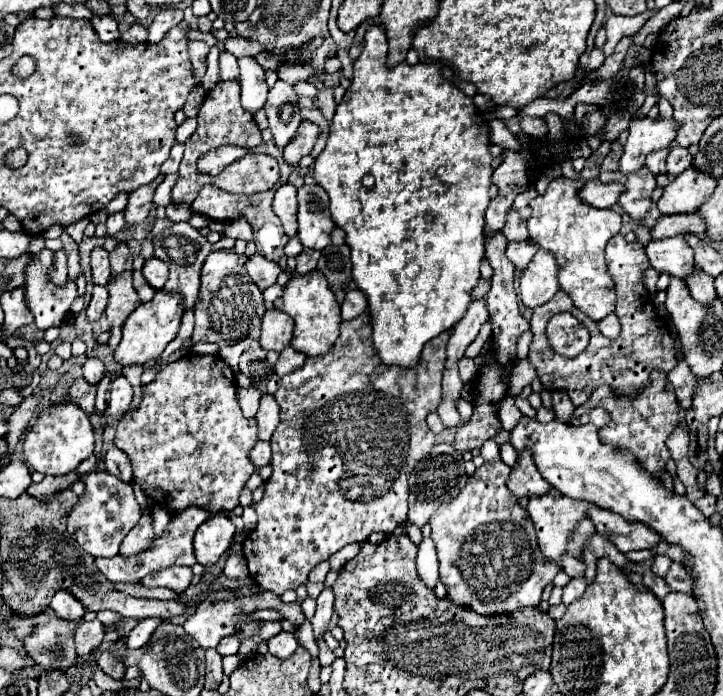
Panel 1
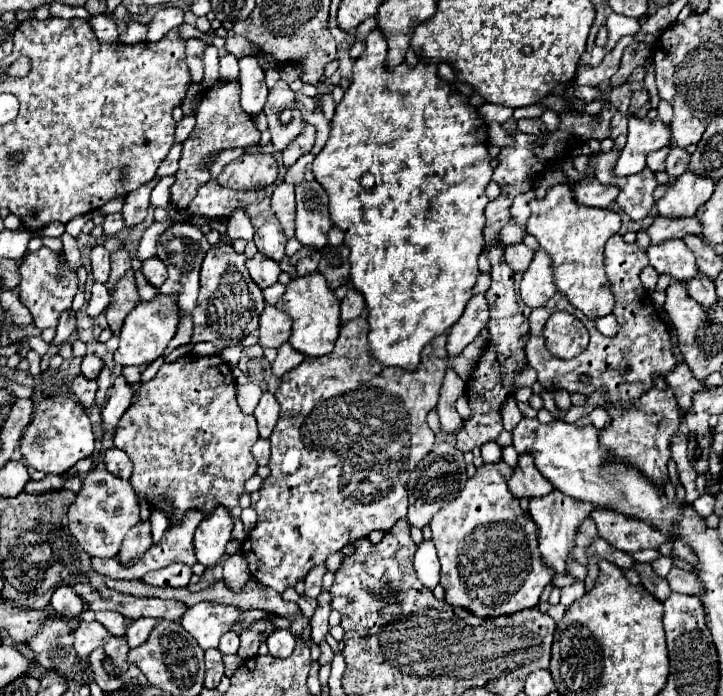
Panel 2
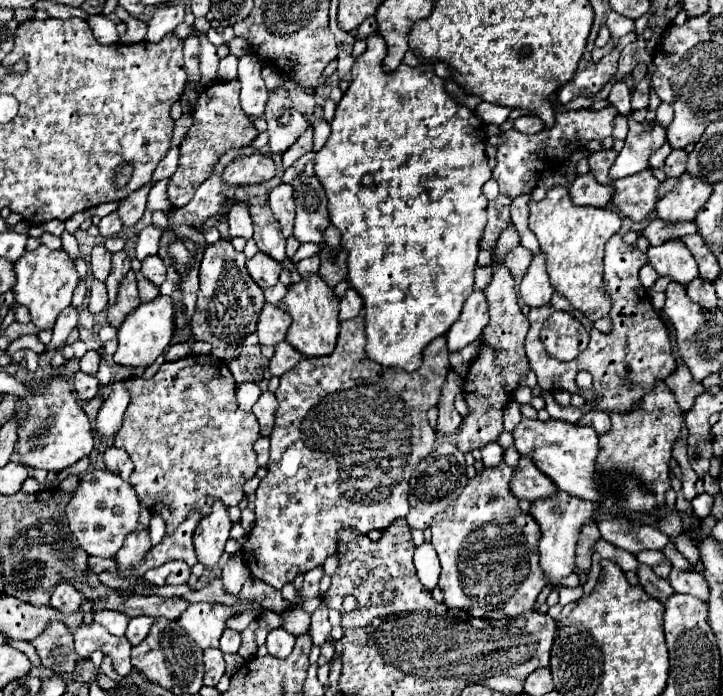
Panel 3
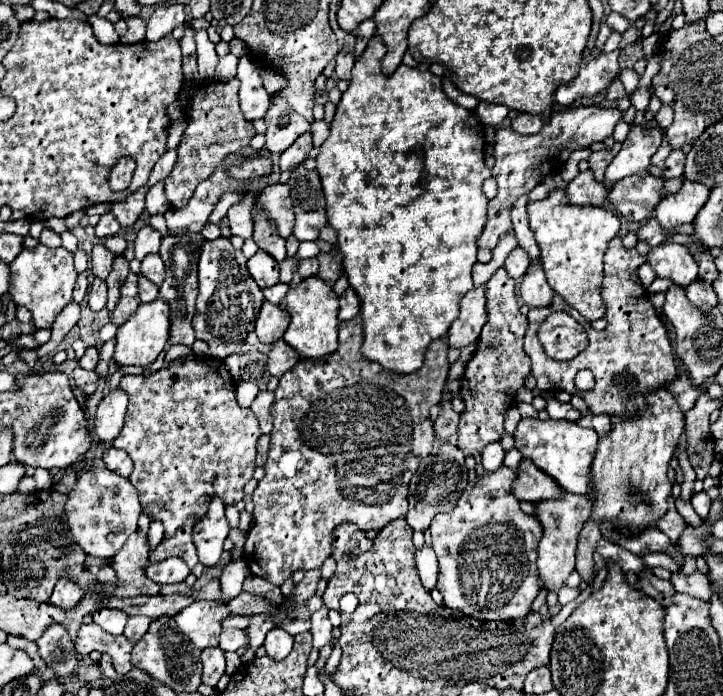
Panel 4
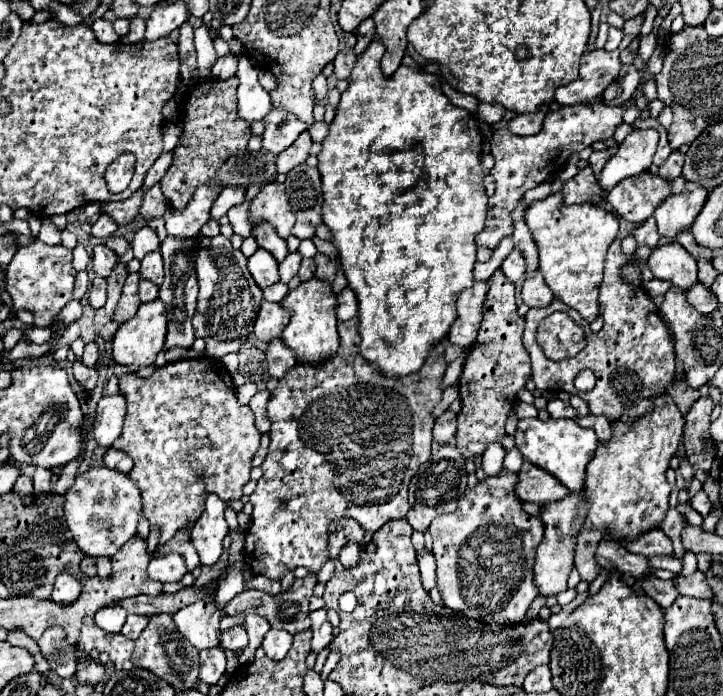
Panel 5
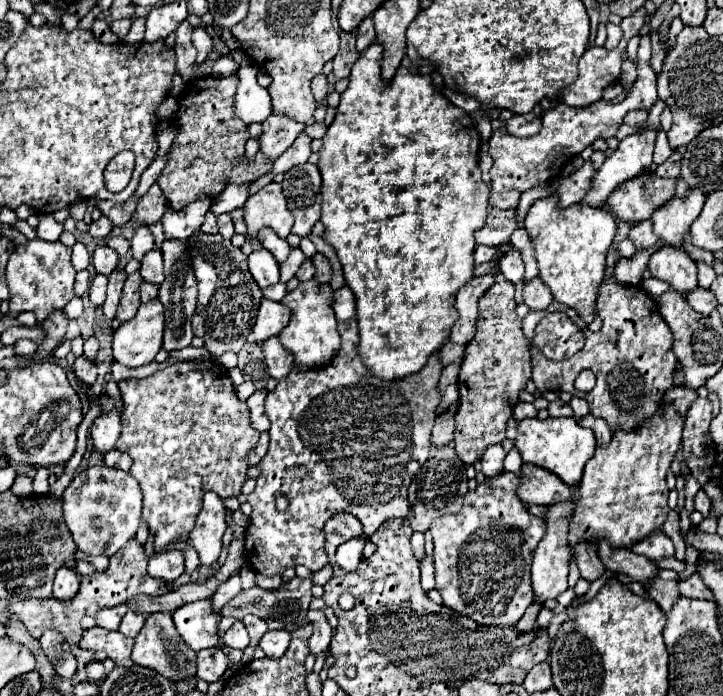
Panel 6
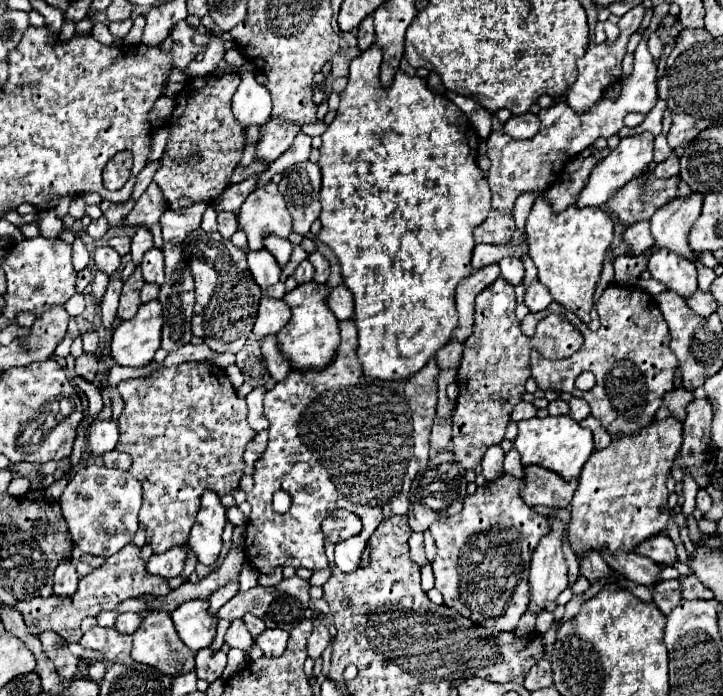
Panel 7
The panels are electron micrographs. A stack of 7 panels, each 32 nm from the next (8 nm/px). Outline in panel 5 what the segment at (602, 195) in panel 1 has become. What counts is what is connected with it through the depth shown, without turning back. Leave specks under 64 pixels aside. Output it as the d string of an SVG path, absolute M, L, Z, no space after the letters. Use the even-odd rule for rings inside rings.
M586 166L584 170L580 170L572 180L564 184L562 192L564 192L564 204L584 204L592 200L592 196L600 192L600 188L596 188L596 176L592 168Z

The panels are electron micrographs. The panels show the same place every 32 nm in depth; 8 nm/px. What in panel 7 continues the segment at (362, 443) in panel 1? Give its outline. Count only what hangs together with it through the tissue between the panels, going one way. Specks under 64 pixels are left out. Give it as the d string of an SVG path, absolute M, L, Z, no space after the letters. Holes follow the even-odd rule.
M354 320L340 322L340 334L342 344L334 360L324 370L292 370L286 380L278 382L270 392L266 392L264 414L270 420L268 448L264 456L254 464L254 488L246 496L252 506L250 522L246 526L246 558L260 574L272 574L272 570L280 566L304 566L308 570L326 568L324 534L320 532L320 526L322 520L336 508L354 512L364 524L358 536L336 546L336 566L358 568L360 556L376 526L390 516L408 512L408 488L414 476L428 462L430 428L438 404L436 380L440 368L436 364L436 358L432 358L420 372L406 378L404 382L384 382L362 374L360 360L356 356L358 332ZM276 490L286 490L292 498L292 506L284 514L276 514L272 510L272 494Z

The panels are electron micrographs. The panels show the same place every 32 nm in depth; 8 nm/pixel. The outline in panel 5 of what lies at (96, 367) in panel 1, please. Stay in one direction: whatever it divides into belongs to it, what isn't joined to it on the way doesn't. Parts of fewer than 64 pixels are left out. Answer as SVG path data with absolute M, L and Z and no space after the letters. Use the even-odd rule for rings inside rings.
M90 342L90 344L86 344L86 350L84 350L84 356L80 358L80 362L84 364L84 366L96 366L96 362L98 362L98 356L100 356L100 352L98 352L98 344L96 342Z

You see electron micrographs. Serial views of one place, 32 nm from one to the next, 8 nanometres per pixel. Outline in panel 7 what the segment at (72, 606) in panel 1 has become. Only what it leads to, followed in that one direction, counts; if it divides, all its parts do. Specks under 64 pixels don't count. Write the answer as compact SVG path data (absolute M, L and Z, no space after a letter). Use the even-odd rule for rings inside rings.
M62 560L54 572L54 594L64 596L64 598L72 596L78 588L78 580L80 580L80 576L78 576L74 564L68 560Z

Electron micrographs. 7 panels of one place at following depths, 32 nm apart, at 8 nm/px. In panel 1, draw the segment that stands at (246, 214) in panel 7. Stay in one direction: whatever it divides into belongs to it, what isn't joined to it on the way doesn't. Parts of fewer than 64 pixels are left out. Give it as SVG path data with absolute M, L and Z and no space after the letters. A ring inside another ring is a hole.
M292 184L280 186L274 196L274 212L282 220L282 226L286 230L286 236L292 238L298 234L298 200L296 200L296 188Z

